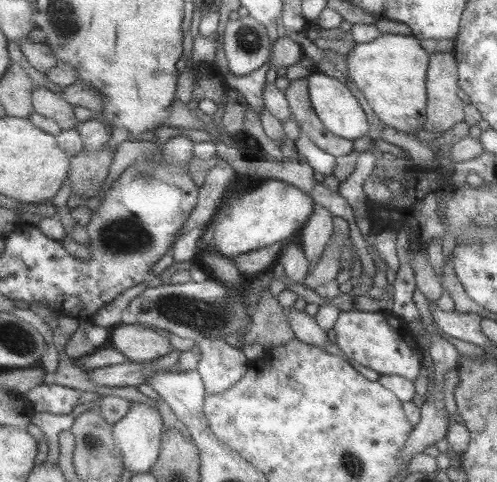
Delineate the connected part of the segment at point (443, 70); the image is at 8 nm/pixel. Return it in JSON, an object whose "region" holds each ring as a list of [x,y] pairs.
{"region":[[[453,53],[428,54],[425,75],[426,121],[422,130],[438,134],[463,121],[463,102],[456,96],[457,64]]]}

